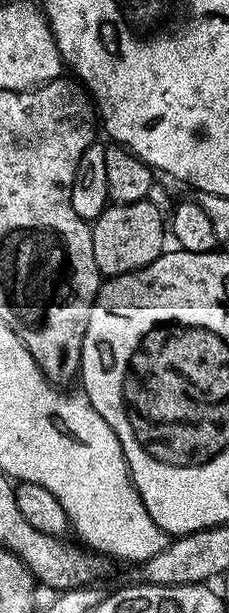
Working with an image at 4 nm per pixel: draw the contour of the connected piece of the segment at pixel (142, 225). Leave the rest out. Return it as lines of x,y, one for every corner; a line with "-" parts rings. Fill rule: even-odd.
146,199
133,204
112,204
92,224
94,262
98,262
101,277
136,272
154,262
165,251
166,220
160,217
159,210
152,203
151,199

